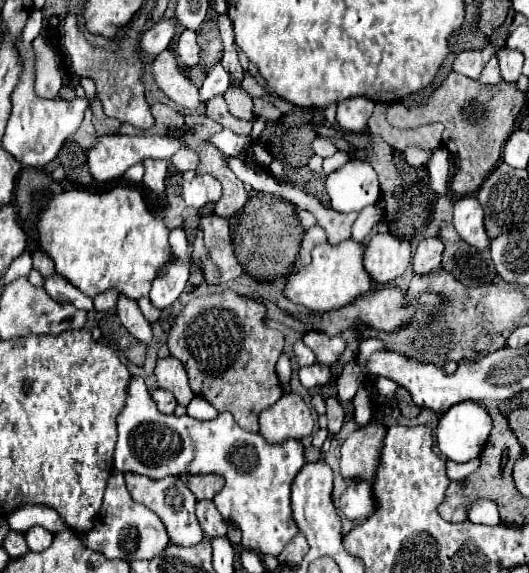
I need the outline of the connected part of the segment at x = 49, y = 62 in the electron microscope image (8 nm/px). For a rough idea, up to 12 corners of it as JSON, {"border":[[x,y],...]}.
{"border":[[43,38],[35,52],[35,92],[55,98],[64,81],[59,55]]}

